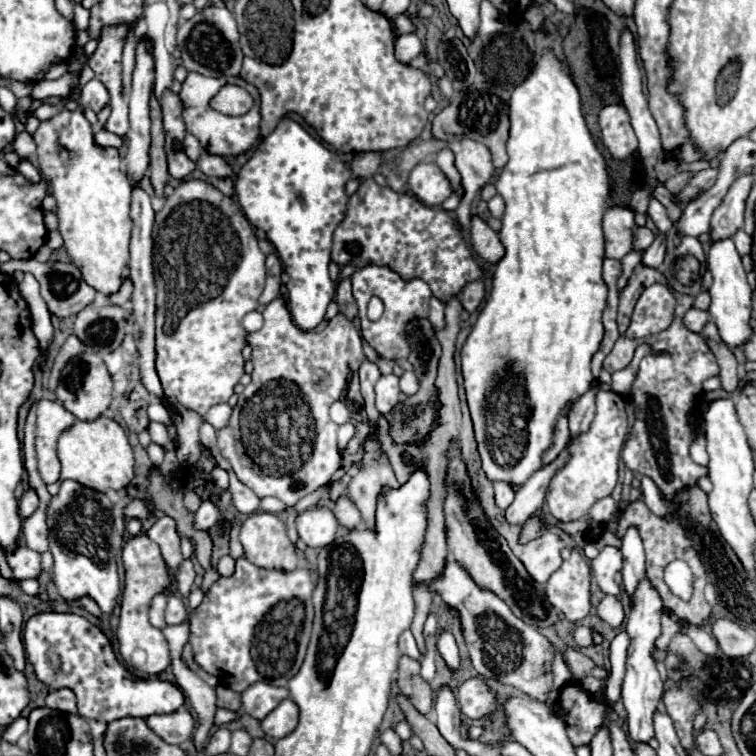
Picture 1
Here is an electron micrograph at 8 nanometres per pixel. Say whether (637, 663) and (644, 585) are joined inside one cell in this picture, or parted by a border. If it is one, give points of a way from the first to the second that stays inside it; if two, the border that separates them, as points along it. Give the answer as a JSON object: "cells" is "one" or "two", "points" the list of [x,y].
{"cells":"one","points":[[644,636]]}

